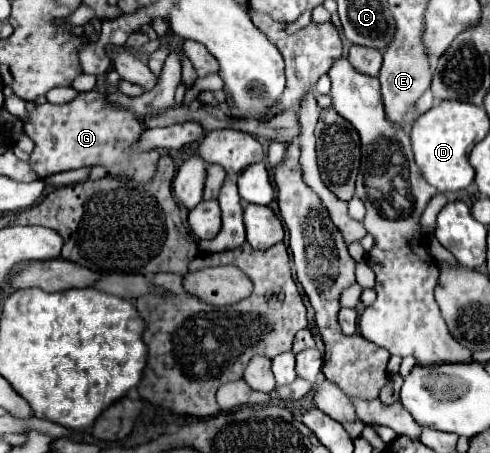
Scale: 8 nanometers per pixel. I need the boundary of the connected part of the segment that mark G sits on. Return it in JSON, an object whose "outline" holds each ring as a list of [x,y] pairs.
{"outline":[[[100,91],[78,93],[70,103],[54,105],[48,101],[36,103],[36,107],[28,113],[24,121],[24,133],[36,143],[30,155],[30,167],[44,179],[54,173],[104,165],[114,175],[128,175],[136,181],[150,179],[154,175],[154,167],[158,163],[158,151],[150,151],[140,155],[138,159],[128,157],[128,149],[142,135],[144,127],[136,119],[136,115],[124,107],[116,107],[108,101],[108,97]]]}

